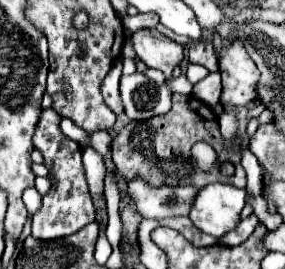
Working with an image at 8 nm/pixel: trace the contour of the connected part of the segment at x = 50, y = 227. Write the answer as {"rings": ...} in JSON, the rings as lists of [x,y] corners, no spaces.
{"rings":[[[44,109],[34,133],[34,147],[44,155],[50,179],[54,181],[54,187],[42,197],[40,211],[32,215],[32,237],[42,241],[68,237],[94,221],[94,205],[82,169],[82,149],[60,131],[60,119],[62,117],[54,109]]]}

